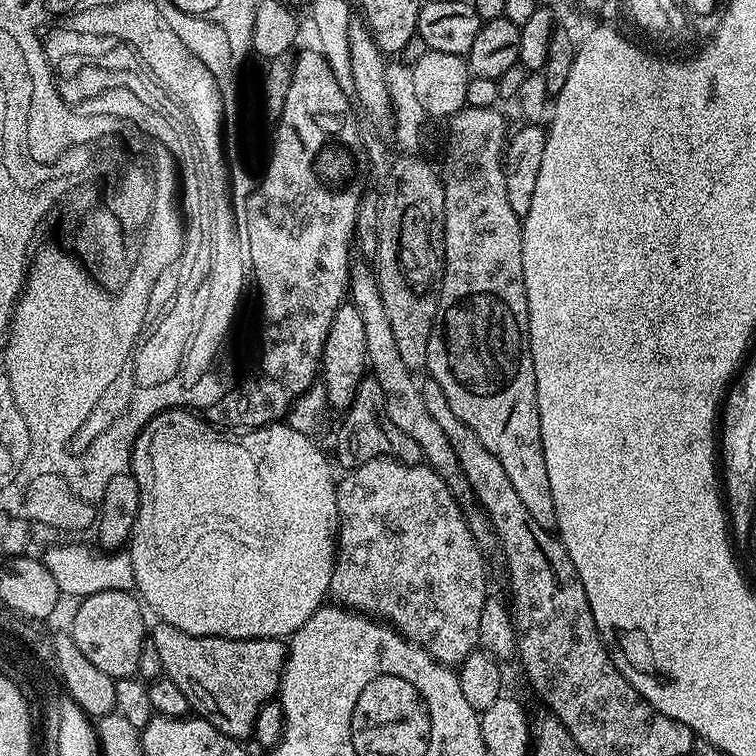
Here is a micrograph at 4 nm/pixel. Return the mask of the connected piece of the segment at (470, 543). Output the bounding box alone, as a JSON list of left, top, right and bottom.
[328,456,490,666]

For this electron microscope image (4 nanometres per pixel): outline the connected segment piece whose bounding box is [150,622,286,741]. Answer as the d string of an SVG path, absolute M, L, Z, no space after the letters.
M163 622L153 625L150 642L158 650L158 658L162 658L166 676L189 700L191 711L230 738L243 741L251 737L258 710L280 691L285 641L280 638L231 640L221 636L191 636Z

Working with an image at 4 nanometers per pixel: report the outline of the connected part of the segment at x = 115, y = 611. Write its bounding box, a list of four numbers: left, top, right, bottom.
[70,590,146,681]

